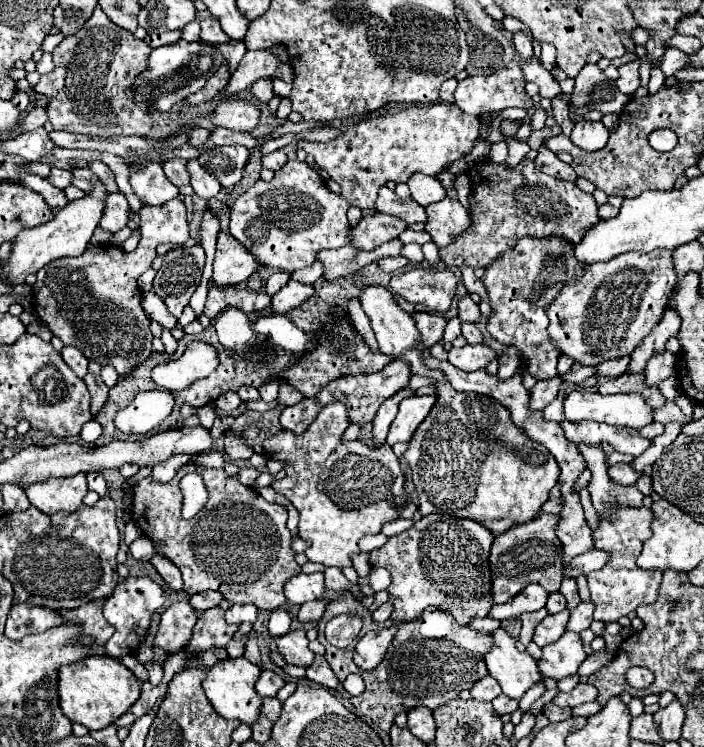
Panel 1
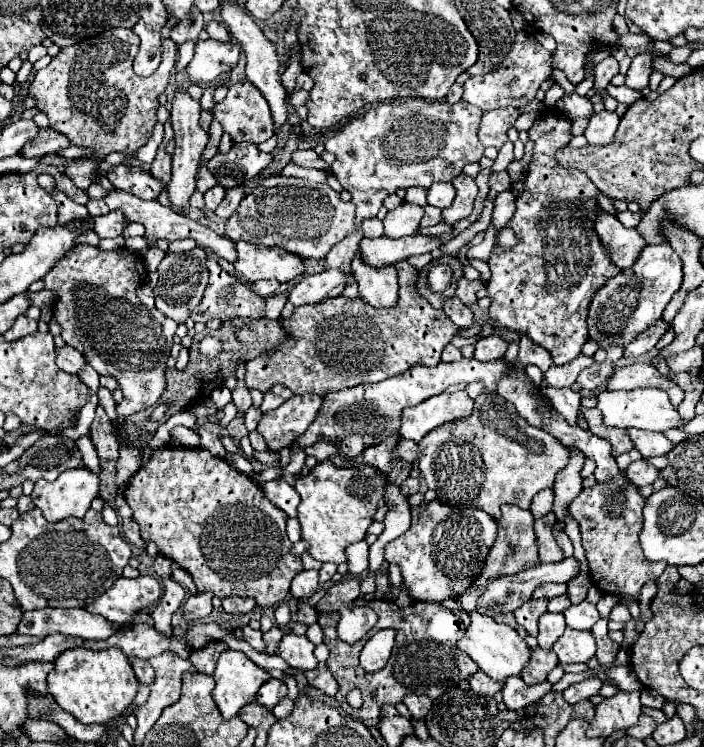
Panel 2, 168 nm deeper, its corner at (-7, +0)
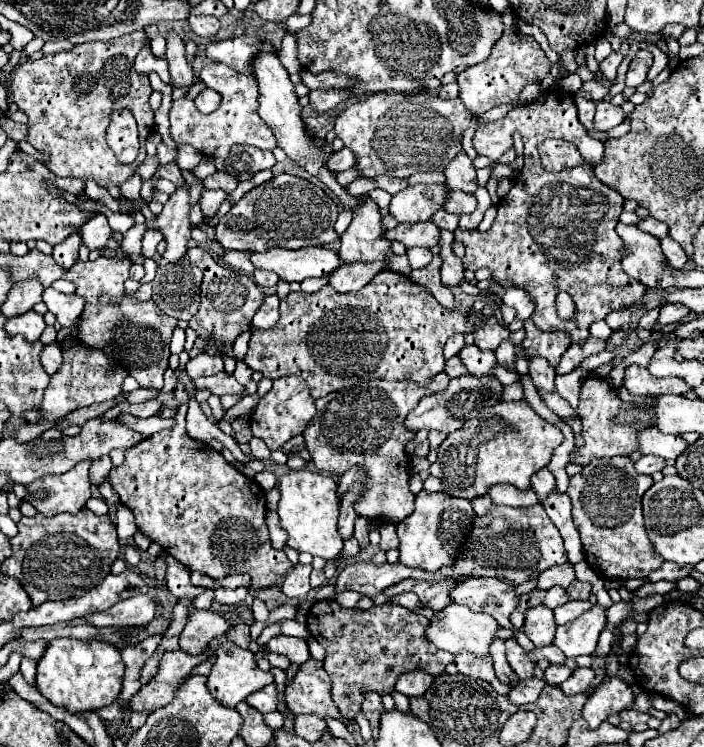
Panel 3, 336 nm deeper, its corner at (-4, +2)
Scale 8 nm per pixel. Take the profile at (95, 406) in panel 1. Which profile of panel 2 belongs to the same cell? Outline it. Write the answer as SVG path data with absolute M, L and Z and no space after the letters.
M102 404L96 406L96 418L90 426L90 438L98 450L100 460L114 460L118 458L118 442L114 438L114 430L110 426L110 418L106 416Z

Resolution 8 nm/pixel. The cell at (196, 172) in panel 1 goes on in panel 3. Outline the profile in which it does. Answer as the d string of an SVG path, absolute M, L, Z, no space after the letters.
M205 190L201 194L201 200L199 200L203 216L205 218L213 218L217 214L217 210L219 210L219 206L221 206L223 200L225 200L223 190Z

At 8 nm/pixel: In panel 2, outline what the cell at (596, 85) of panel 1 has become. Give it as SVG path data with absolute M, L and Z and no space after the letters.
M609 56L606 60L602 60L594 68L594 90L598 94L604 94L606 86L610 84L608 80L612 80L617 73L619 73L619 63L614 57Z

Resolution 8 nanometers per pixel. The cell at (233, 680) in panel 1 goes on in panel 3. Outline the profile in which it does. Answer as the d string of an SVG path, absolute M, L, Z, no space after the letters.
M225 640L219 648L217 648L217 660L213 664L213 670L207 678L207 688L209 692L227 708L235 708L239 702L243 702L249 694L265 688L267 684L273 682L273 674L271 672L263 672L257 666L255 654L249 648L241 648L229 640Z

